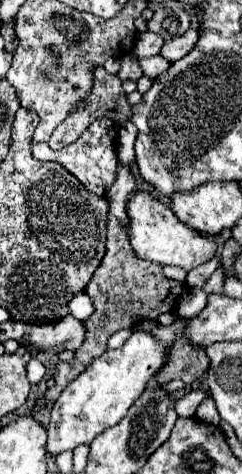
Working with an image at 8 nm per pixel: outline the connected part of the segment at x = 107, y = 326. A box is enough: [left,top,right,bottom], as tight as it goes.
[42,213,186,405]

